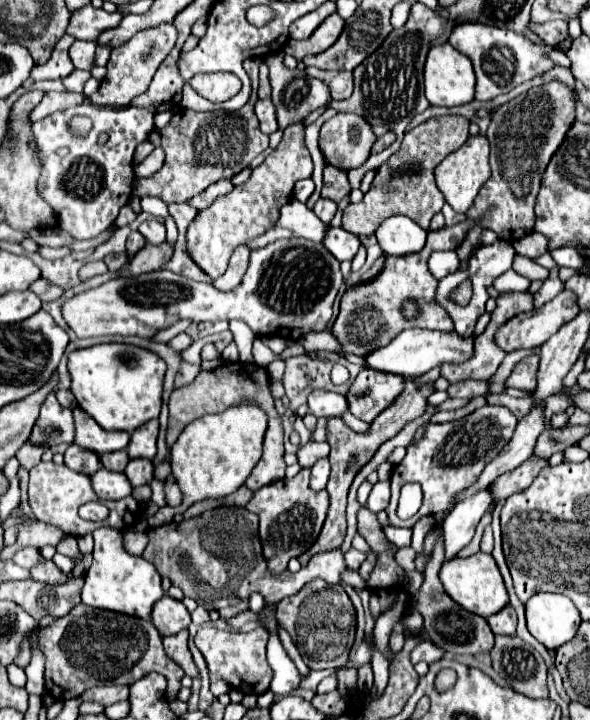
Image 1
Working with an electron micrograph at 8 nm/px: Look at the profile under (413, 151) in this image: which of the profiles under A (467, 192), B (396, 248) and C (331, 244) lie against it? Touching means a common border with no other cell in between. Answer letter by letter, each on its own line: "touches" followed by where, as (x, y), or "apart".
A: touches (438, 164)
B: touches (407, 216)
C: touches (349, 231)

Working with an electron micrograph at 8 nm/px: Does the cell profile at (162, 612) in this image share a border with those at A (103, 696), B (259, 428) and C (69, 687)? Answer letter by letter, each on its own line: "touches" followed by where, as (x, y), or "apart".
A: apart
B: apart
C: touches (155, 628)

